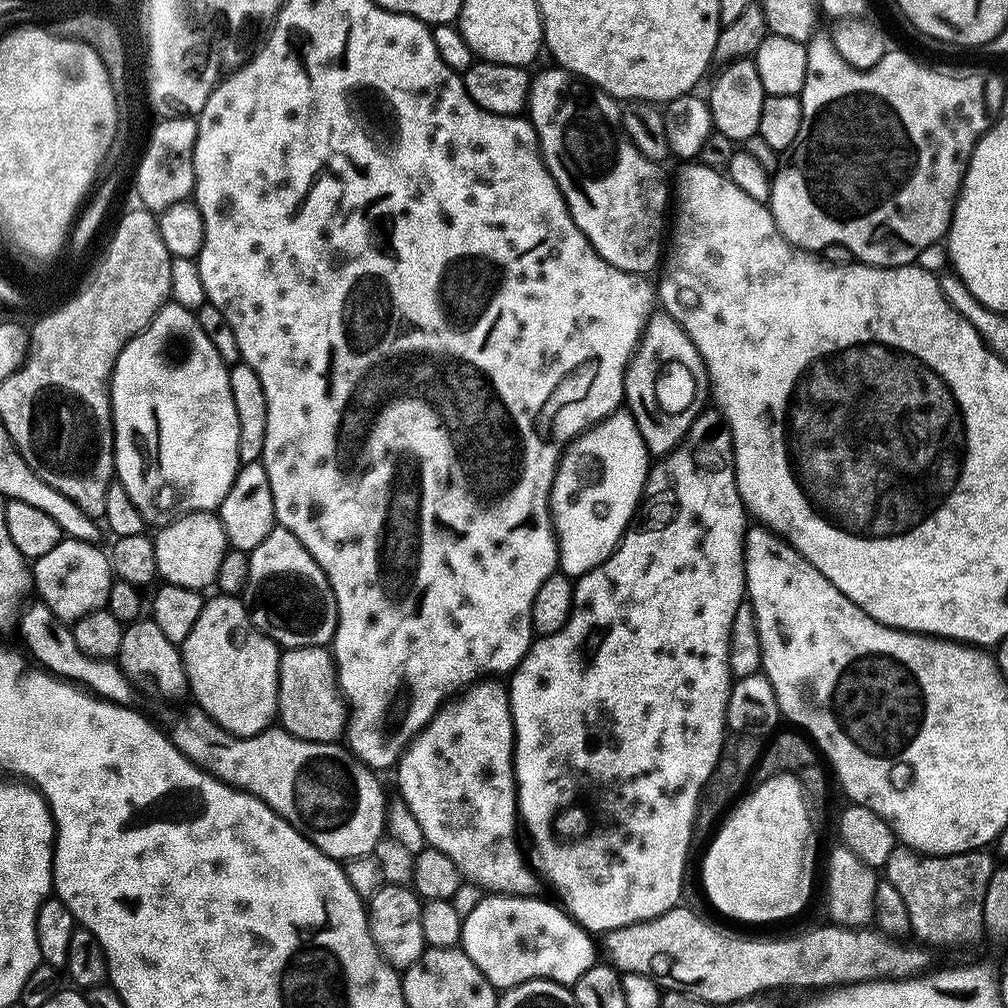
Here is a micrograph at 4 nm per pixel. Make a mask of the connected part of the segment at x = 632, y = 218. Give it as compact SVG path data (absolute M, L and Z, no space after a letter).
M559 66L551 67L531 77L526 109L527 119L540 137L544 165L564 195L574 222L603 260L623 272L655 273L666 248L664 215L670 212L670 180L664 177L660 169L663 167L639 152L624 133L622 108L615 96L609 96Z

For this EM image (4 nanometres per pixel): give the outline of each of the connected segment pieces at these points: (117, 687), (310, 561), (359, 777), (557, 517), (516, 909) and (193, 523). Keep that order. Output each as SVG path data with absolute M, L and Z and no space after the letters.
M39 602L33 604L32 609L29 607L23 613L18 630L22 632L25 638L25 644L36 655L37 660L44 667L49 668L50 671L48 672L52 673L55 677L63 678L65 681L75 682L77 685L83 686L89 693L95 694L101 700L110 700L114 704L122 704L125 706L129 705L131 703L131 696L134 696L134 689L129 681L125 679L124 672L120 669L119 663L116 660L98 660L82 654L82 650L78 650L78 646L74 642L74 634L72 633L71 627L57 618L45 604Z
M279 526L272 528L270 534L266 534L266 538L262 538L262 542L250 553L250 578L246 592L252 595L255 615L264 619L263 627L281 649L322 648L331 645L336 636L336 599L330 582L306 546L302 546L290 530Z
M193 711L192 724L180 720L171 735L177 750L192 764L210 773L216 779L241 792L249 792L264 804L269 804L290 826L307 836L315 848L321 848L327 856L337 862L347 862L358 856L375 853L376 843L385 835L386 795L376 781L377 773L357 760L347 747L339 743L319 744L292 736L279 726L269 727L256 736L234 736L225 728L212 723L206 713Z
M627 410L610 413L559 453L548 510L556 535L558 568L565 576L586 575L619 546L642 503L649 474L644 459L649 456L636 420Z
M488 894L485 895L478 902L478 906L474 906L474 910L470 910L470 914L463 917L464 929L460 935L460 944L462 950L470 958L470 962L474 962L474 966L478 966L480 973L492 983L492 987L497 990L503 990L506 988L513 988L519 984L525 984L528 980L552 980L555 984L563 984L565 986L571 986L578 982L578 978L582 978L582 974L586 974L586 970L590 970L593 964L598 960L598 948L592 945L593 937L589 933L585 932L571 915L563 907L560 908L556 904L547 904L544 900L536 900L532 896L510 896L507 894Z
M212 512L180 514L173 524L155 533L154 543L157 573L167 583L197 590L211 589L215 585L218 566L222 566L222 558L230 547L219 515Z

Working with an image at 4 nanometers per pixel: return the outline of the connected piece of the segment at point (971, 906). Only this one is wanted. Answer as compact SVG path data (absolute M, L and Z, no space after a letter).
M897 846L890 854L882 872L886 874L887 883L902 894L902 902L906 902L906 910L910 914L912 931L915 939L925 940L936 948L964 948L967 944L976 944L984 931L984 903L986 890L990 886L990 878L994 871L994 863L987 851L963 852L960 856L925 856L913 852L910 848Z

